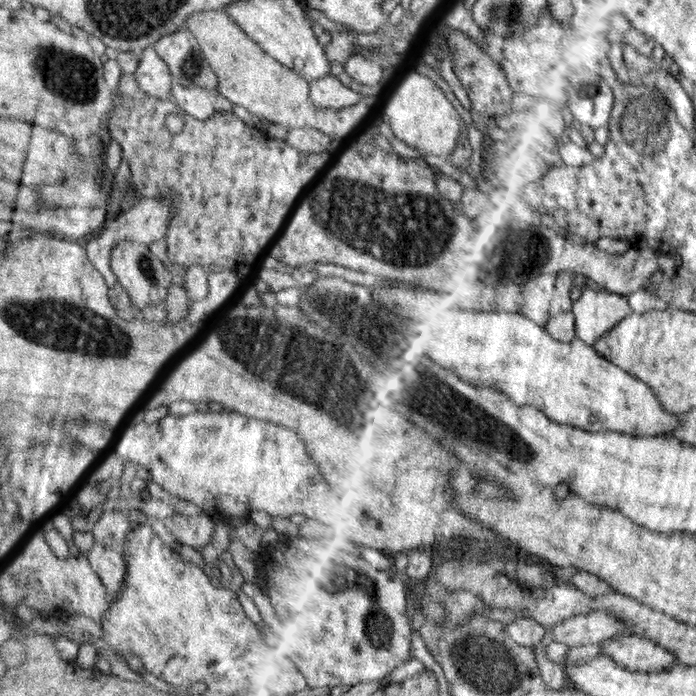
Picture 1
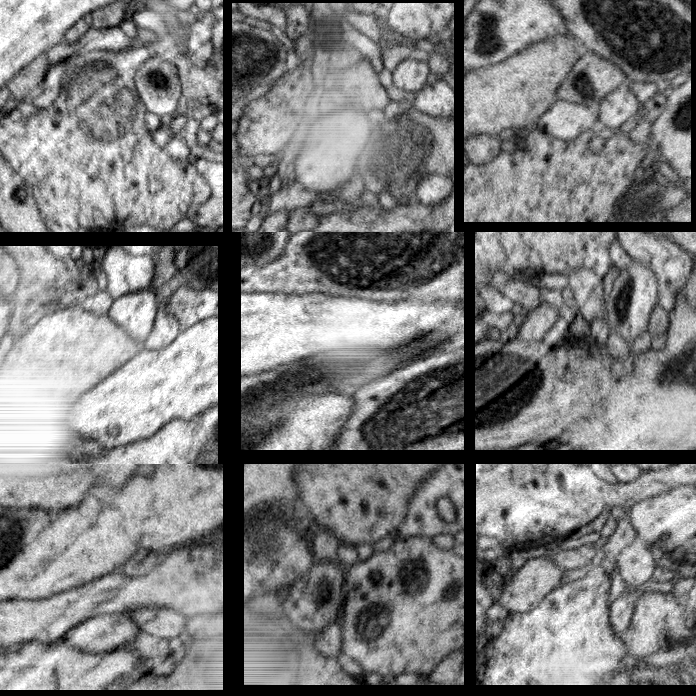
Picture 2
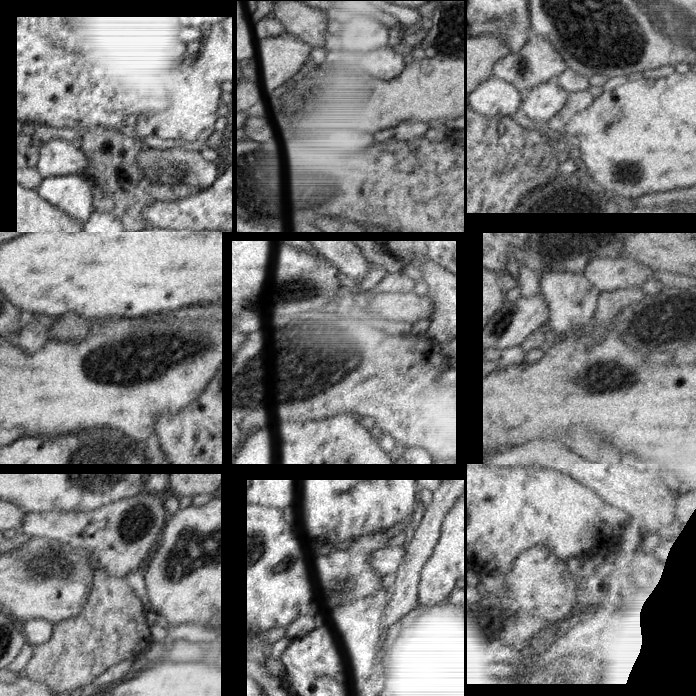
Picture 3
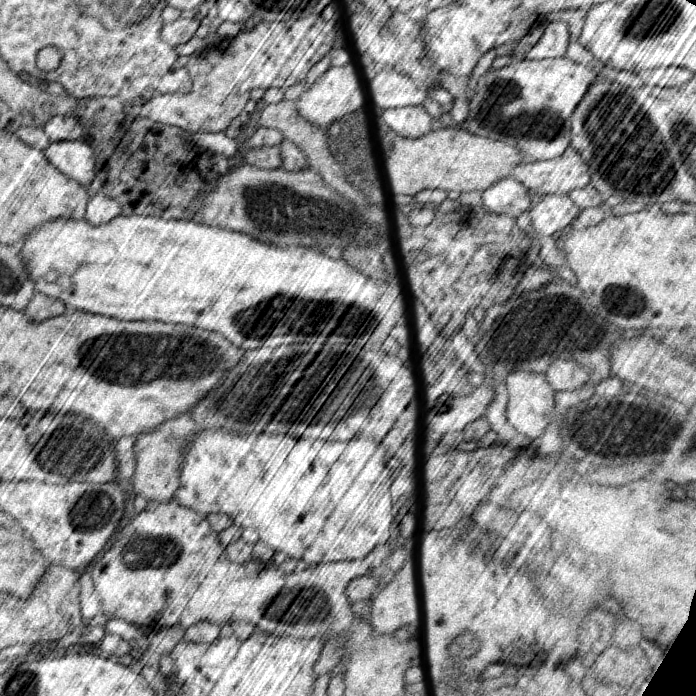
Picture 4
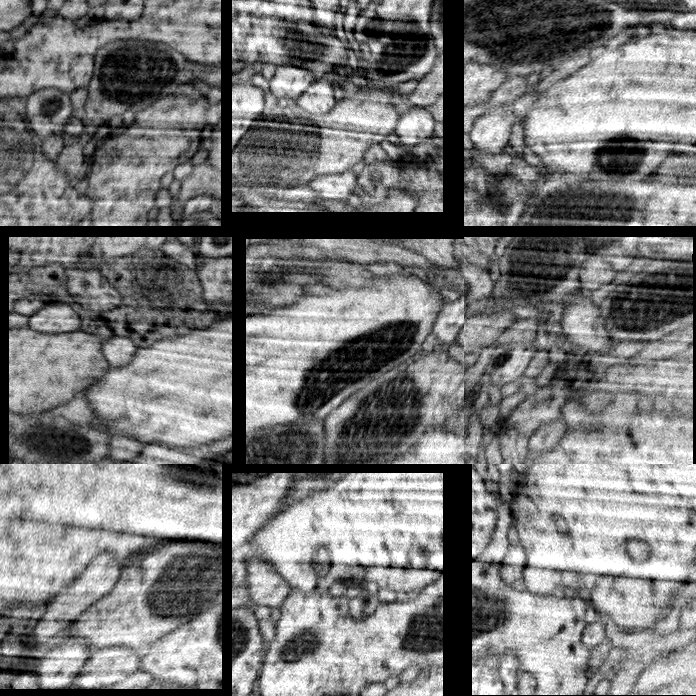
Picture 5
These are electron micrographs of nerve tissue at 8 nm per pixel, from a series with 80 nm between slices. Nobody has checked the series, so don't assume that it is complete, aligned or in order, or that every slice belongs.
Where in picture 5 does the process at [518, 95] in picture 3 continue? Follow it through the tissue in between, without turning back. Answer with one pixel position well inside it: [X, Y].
[419, 125]

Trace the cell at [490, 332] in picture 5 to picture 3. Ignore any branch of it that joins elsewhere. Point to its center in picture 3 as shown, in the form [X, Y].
[406, 307]

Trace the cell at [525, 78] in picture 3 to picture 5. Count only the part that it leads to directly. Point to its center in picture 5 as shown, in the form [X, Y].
[477, 82]

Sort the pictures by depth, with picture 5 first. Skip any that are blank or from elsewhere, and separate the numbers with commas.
5, 4, 3, 2, 1

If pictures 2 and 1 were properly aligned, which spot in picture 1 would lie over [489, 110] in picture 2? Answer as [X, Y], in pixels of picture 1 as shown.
[287, 104]

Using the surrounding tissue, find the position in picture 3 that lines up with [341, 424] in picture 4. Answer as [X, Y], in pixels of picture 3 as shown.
[320, 392]

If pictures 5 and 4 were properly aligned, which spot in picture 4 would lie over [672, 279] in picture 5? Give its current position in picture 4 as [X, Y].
[632, 415]

